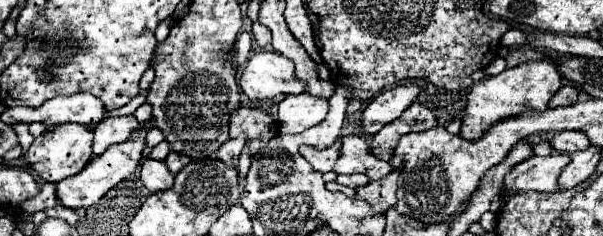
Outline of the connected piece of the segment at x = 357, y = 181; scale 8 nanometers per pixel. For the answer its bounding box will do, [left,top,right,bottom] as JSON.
[336,173,370,187]

